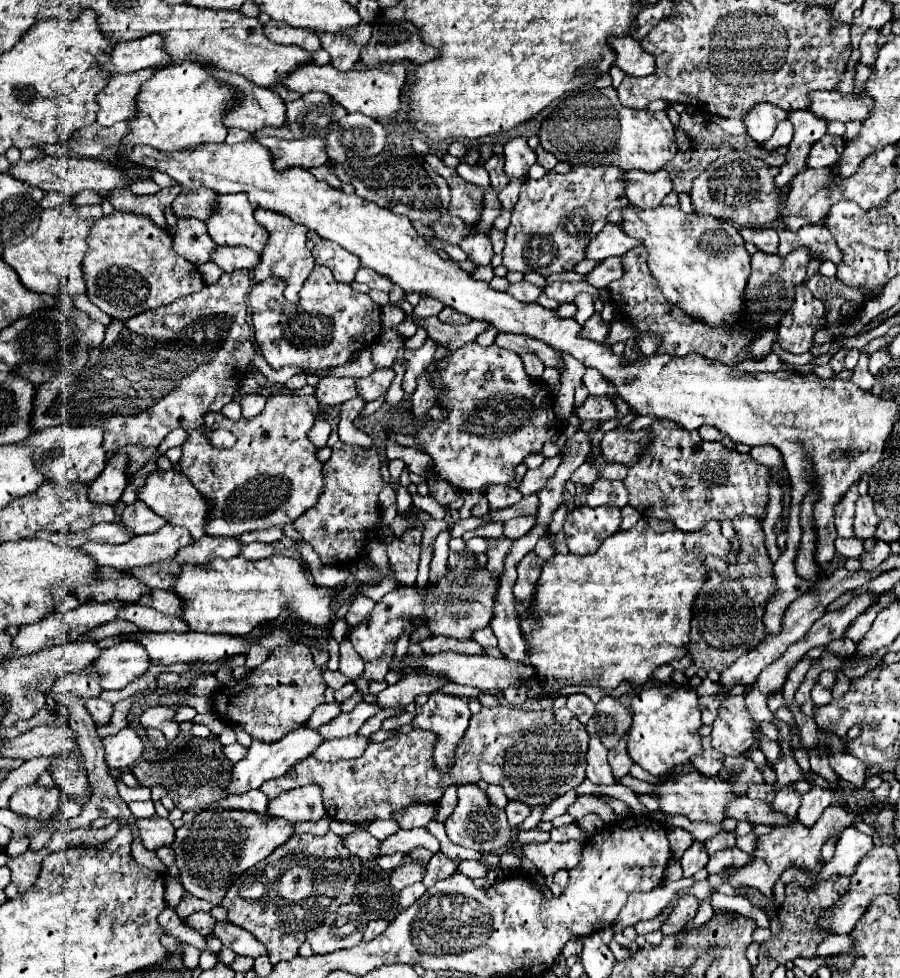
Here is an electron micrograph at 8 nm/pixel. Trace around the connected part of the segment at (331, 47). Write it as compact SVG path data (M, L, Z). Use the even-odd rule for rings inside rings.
M362 22L358 28L354 28L354 32L350 32L350 36L330 36L330 32L316 32L316 34L322 40L322 48L330 52L334 68L346 72L354 68L362 48L368 44L372 26Z

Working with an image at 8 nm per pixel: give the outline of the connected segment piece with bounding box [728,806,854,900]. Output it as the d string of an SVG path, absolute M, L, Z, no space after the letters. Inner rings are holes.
M830 806L826 808L826 812L822 812L820 820L812 826L812 828L806 828L802 826L800 822L794 822L794 824L788 824L788 826L774 826L770 834L766 836L760 836L756 840L756 850L752 854L752 862L742 866L742 868L728 868L728 884L734 888L736 896L746 896L746 888L754 888L758 890L762 896L766 896L768 900L774 900L774 884L780 880L780 874L790 868L792 864L794 866L804 866L804 868L814 868L818 864L818 856L820 856L820 850L824 846L824 842L836 832L840 834L844 828L852 826L854 824L854 814L840 808L840 806Z

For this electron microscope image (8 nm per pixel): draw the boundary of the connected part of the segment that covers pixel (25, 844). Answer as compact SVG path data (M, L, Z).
M13 833L12 839L5 848L6 854L9 856L17 856L29 849L29 839L21 836L19 833Z

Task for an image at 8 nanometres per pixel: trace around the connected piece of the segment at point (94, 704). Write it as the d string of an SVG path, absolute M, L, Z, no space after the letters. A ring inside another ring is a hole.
M90 698L86 702L86 708L92 716L92 720L96 724L110 724L110 716L112 716L112 704L108 704L106 700L100 700L100 698Z

